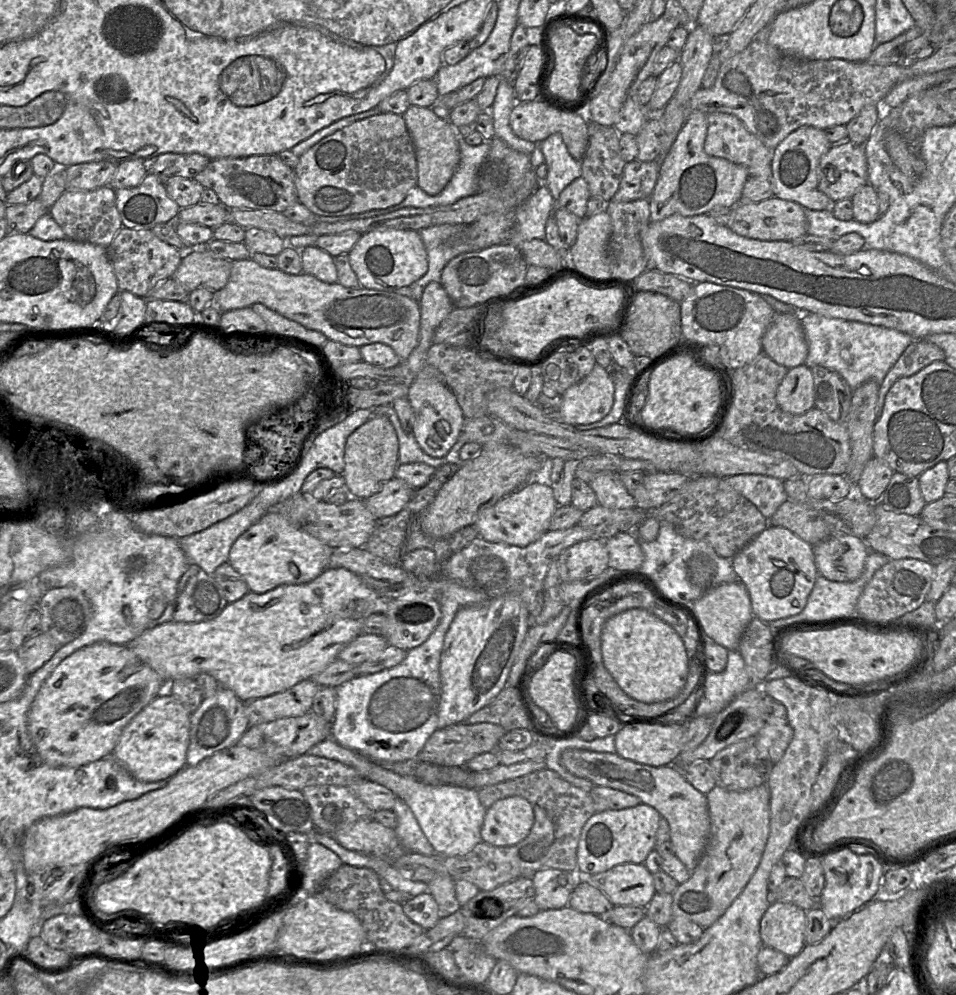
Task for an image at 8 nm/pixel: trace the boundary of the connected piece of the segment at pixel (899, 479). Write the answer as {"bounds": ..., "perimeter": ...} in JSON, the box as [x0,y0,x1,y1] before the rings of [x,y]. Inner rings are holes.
{"bounds":[880,472,926,516],"perimeter":[[[899,472],[893,473],[880,502],[887,510],[910,516],[919,516],[926,505],[918,477]]]}

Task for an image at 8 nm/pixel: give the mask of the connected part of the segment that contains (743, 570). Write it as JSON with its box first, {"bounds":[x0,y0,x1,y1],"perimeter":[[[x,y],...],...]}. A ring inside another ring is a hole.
{"bounds":[732,525,819,622],"perimeter":[[[768,525],[749,541],[732,559],[738,580],[746,587],[754,617],[771,622],[799,614],[805,607],[819,575],[813,545],[790,530]]]}

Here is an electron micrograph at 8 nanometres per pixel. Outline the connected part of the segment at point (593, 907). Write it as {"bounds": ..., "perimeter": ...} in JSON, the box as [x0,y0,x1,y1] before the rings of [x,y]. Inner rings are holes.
{"bounds":[568,883,615,919],"perimeter":[[[579,883],[573,889],[568,904],[581,913],[591,913],[606,919],[606,913],[615,907],[608,897],[590,883]]]}

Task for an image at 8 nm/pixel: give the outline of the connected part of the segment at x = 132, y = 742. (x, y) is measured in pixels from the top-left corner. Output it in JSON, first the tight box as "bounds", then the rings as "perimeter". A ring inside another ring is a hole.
{"bounds":[111,689,191,780],"perimeter":[[[165,689],[124,727],[111,756],[138,780],[169,780],[187,765],[190,715],[191,713]]]}

